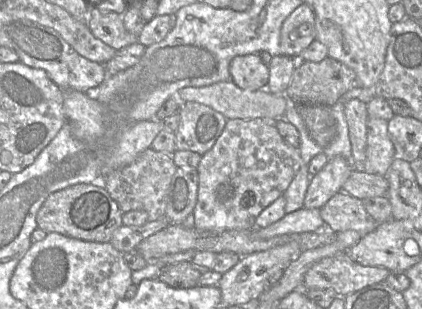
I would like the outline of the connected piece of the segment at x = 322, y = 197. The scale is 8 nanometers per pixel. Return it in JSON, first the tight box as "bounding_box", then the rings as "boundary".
{"bounding_box":[303,156,352,209],"boundary":[[[340,156],[330,159],[316,175],[312,176],[303,207],[321,209],[330,198],[341,192],[352,170],[352,160],[350,162]]]}

